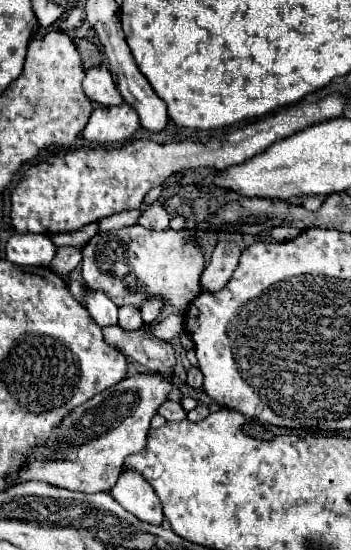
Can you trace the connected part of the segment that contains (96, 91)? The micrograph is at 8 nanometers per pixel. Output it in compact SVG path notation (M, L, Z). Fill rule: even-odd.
M105 65L89 69L85 73L85 81L83 81L83 89L87 93L87 97L103 106L119 106L123 103L123 97L117 91L113 77L109 73L109 69ZM93 83L93 85L91 85ZM97 97L97 99L95 99Z

